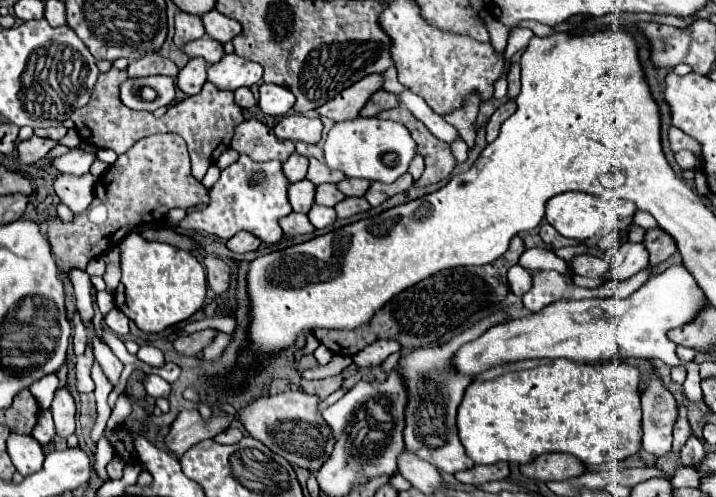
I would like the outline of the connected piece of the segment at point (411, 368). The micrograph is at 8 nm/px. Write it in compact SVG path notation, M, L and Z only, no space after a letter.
M492 315L490 319L486 319L486 323L478 323L478 327L470 327L470 331L464 331L462 335L458 335L458 339L452 339L450 343L442 347L418 349L418 351L408 353L396 367L396 369L402 369L406 377L406 385L412 387L410 403L406 409L406 429L404 429L406 451L436 465L444 473L456 473L462 469L470 469L474 465L472 459L464 453L464 447L456 431L456 409L462 401L464 389L470 385L472 379L464 379L464 375L458 375L450 369L452 353L460 345L476 339L490 325L496 325L500 321L506 321L506 315Z

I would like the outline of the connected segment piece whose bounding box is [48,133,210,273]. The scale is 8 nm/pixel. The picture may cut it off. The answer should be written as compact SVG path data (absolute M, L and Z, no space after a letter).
M174 133L150 135L118 155L116 163L98 179L94 201L82 215L76 215L70 225L64 225L58 217L50 221L48 241L64 273L70 267L86 269L86 263L100 257L106 251L106 243L120 241L128 233L128 227L158 221L172 207L192 209L198 203L210 203L210 191L190 173L188 147L182 137Z

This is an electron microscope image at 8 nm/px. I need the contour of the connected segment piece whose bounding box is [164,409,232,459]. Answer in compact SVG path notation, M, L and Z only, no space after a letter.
M196 409L192 411L180 411L174 423L170 425L168 435L164 437L164 445L170 453L174 453L178 459L182 459L184 451L188 451L194 443L200 443L202 439L208 439L220 431L224 431L230 423L230 417L210 417L208 423L200 419L200 413Z

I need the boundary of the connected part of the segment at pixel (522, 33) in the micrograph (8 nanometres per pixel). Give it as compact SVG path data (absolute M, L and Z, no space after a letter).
M514 27L508 35L508 45L506 45L506 51L504 51L504 59L506 59L506 65L510 65L510 59L516 51L524 49L528 45L528 41L534 37L534 33L530 29L522 29L522 27Z

